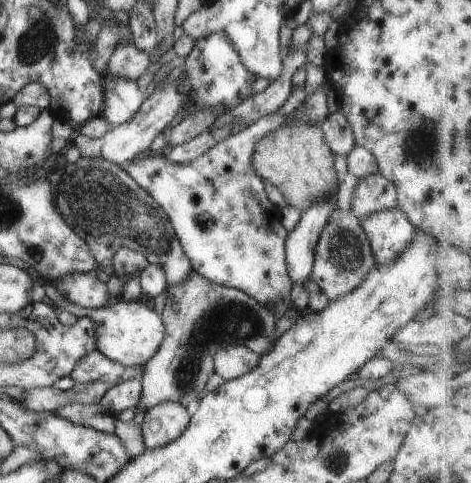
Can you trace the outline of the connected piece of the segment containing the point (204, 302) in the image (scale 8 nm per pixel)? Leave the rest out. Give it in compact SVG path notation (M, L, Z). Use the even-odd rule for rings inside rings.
M195 270L190 271L188 279L182 279L182 283L167 285L166 291L168 293L166 304L161 314L164 327L166 327L166 337L156 353L145 363L144 374L141 378L142 397L136 409L142 408L145 413L166 401L188 407L191 402L201 400L206 381L214 372L214 352L220 352L222 347L234 343L244 344L261 357L276 343L276 335L274 335L276 315L272 313L272 309L266 309L265 305L260 305L256 299L247 296L243 291L216 285Z

